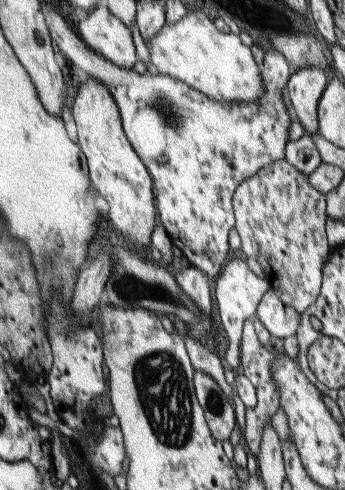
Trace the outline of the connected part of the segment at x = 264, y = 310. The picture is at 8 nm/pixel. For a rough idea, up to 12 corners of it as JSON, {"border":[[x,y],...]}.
{"border":[[273,291],[261,295],[255,319],[273,337],[293,337],[299,313]]}

